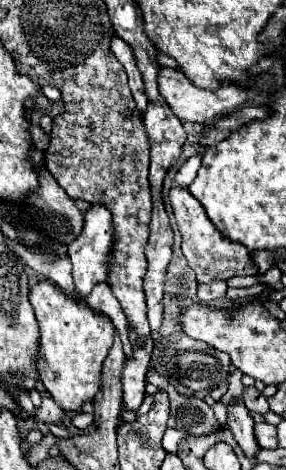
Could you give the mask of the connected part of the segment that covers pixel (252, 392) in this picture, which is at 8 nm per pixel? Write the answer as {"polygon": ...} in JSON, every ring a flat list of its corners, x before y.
{"polygon":[[247,388,245,390,245,396,243,396,243,402,245,406,251,410,257,410,261,414,267,414,269,412,269,404,267,404,267,396,261,394,257,388]]}

